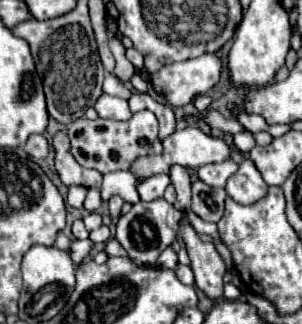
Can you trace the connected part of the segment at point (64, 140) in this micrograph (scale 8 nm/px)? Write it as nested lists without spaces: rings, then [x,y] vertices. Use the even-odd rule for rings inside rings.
[[[65,130],[53,136],[53,146],[55,146],[55,170],[65,186],[77,184],[85,188],[101,188],[103,174],[77,164],[77,160],[71,154],[71,144]]]

